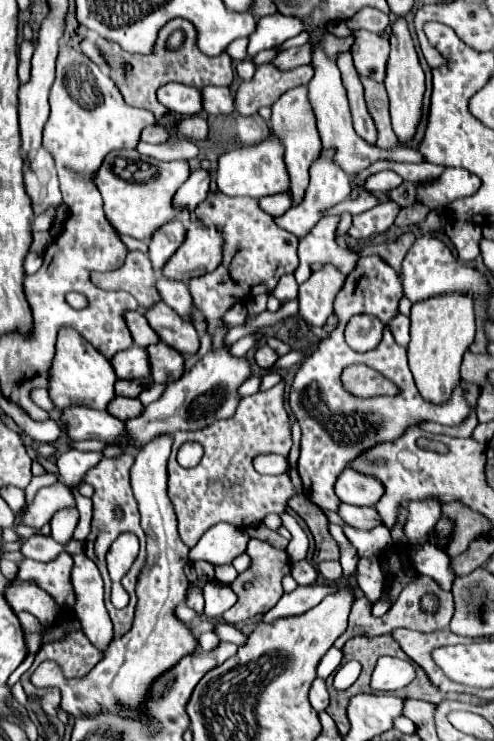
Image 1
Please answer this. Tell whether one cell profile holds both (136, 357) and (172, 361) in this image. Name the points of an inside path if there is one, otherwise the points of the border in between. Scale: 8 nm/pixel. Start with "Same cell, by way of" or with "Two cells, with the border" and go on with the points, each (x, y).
Two cells, with the border (146, 348), (151, 364), (151, 378)

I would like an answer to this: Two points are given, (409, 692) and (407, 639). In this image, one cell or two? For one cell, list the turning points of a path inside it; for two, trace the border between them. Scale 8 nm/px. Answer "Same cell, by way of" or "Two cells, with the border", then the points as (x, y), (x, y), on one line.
Two cells, with the border (416, 666), (422, 667), (425, 670), (425, 673), (427, 673), (429, 679), (439, 688), (440, 691)

